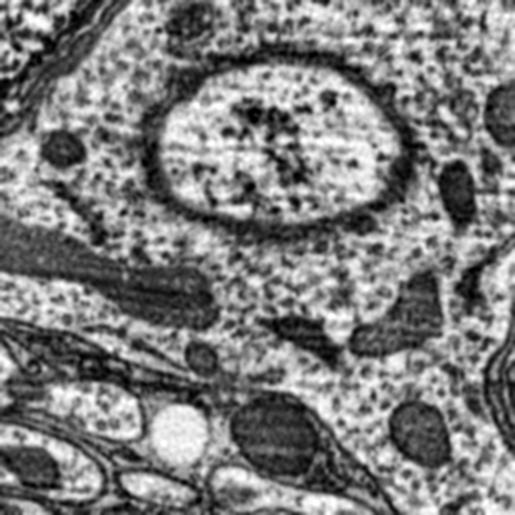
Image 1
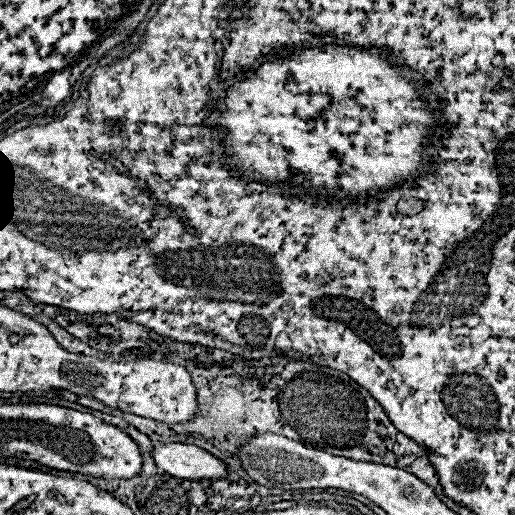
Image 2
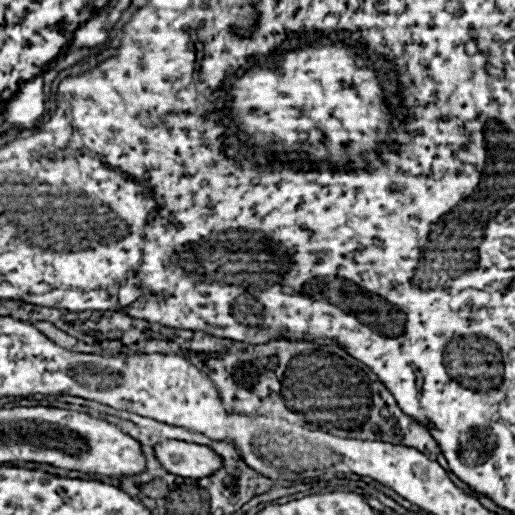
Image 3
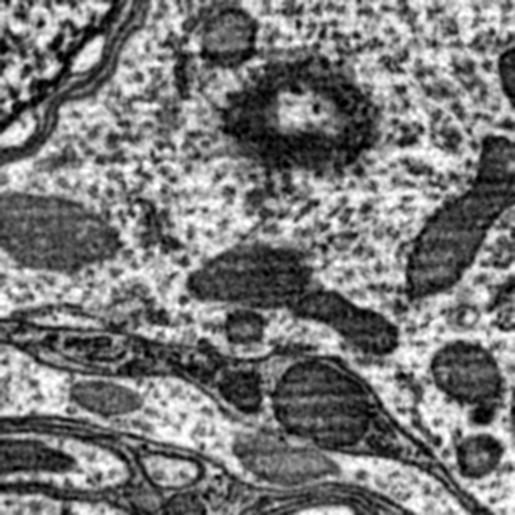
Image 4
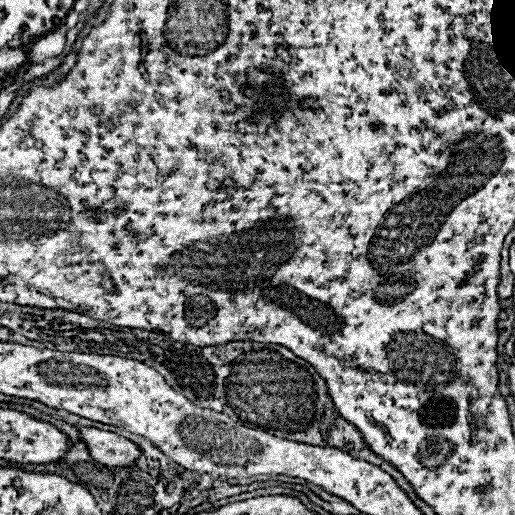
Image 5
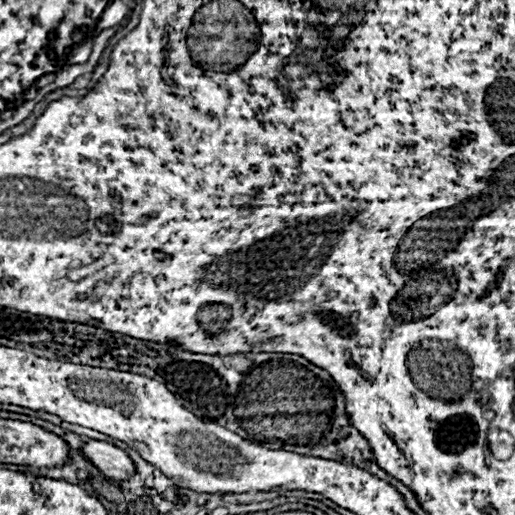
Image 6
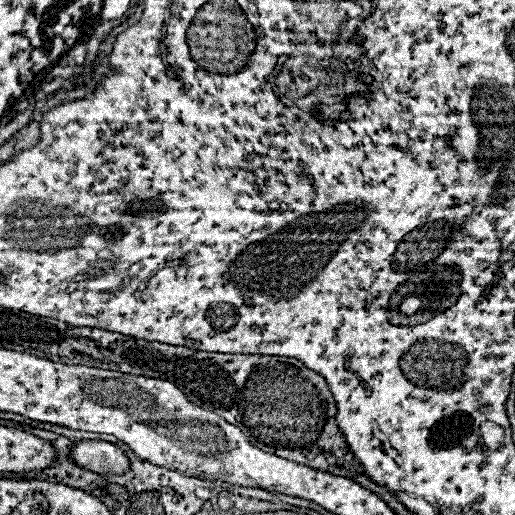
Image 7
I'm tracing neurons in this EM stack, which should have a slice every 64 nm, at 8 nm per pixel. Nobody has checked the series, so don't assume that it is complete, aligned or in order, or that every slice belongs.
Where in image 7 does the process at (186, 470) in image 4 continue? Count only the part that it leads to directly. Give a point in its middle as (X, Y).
(102, 456)

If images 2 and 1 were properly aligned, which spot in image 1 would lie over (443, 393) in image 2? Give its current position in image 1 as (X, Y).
(389, 419)

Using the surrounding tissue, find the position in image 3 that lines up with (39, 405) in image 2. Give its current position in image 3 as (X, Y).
(42, 408)

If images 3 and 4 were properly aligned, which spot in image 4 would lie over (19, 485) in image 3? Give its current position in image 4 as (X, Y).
(25, 510)

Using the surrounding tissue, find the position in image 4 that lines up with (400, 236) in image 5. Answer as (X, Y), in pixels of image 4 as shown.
(439, 246)

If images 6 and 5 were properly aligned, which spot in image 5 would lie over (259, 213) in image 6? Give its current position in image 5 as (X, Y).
(234, 199)

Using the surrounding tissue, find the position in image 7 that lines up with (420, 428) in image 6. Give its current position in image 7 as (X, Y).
(415, 426)

